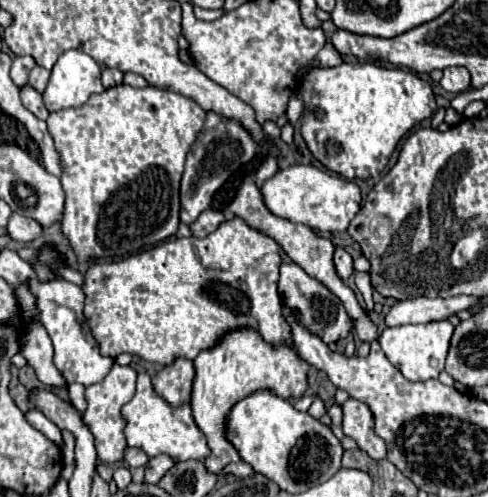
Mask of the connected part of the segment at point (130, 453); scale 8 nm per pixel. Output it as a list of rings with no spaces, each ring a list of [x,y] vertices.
[[[128,448],[128,450],[126,450],[126,456],[124,456],[124,462],[126,462],[128,466],[146,466],[148,454],[142,452],[140,448]]]

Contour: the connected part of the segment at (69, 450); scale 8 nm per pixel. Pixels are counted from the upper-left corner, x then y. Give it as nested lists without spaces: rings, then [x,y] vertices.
[[[62,432],[64,436],[64,448],[62,448],[62,456],[64,456],[64,464],[72,464],[74,462],[74,436],[70,432]]]

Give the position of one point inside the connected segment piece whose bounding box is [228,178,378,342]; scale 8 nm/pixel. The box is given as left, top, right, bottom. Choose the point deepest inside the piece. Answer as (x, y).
(312, 252)

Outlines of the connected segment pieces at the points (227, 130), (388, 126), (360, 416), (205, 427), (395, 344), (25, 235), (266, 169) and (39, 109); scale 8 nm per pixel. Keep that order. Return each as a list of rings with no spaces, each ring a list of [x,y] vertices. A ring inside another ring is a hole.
[[[208,112],[204,128],[198,132],[196,142],[190,146],[190,152],[186,156],[186,168],[180,184],[180,222],[192,224],[204,210],[208,210],[216,190],[224,186],[224,182],[232,176],[234,170],[238,170],[244,162],[252,160],[256,154],[256,140],[238,120]]]
[[[370,62],[314,68],[302,80],[300,94],[304,102],[302,138],[312,156],[348,180],[380,176],[400,138],[436,112],[436,100],[426,80],[404,68],[386,68]]]
[[[348,398],[342,404],[342,412],[344,412],[344,434],[354,438],[358,448],[364,450],[370,458],[384,460],[388,450],[384,440],[374,432],[374,416],[370,408],[360,400]]]
[[[240,328],[238,332],[228,332],[220,344],[212,350],[200,352],[194,360],[194,384],[192,384],[192,416],[196,426],[206,434],[210,456],[204,460],[204,466],[212,474],[222,474],[224,468],[232,462],[242,462],[238,450],[226,438],[228,416],[236,402],[244,400],[252,392],[270,390],[280,398],[300,398],[308,386],[308,364],[302,362],[290,348],[272,348],[268,346],[254,330]]]
[[[442,320],[442,322],[428,322],[428,324],[406,324],[406,326],[384,328],[378,342],[386,358],[404,374],[404,378],[416,382],[416,380],[438,378],[438,374],[444,370],[452,334],[454,334],[454,326],[448,320]]]
[[[12,214],[8,226],[6,226],[8,234],[12,236],[12,240],[16,242],[32,242],[42,234],[42,226],[26,216],[20,214]]]
[[[268,156],[268,158],[262,162],[262,166],[258,168],[258,172],[256,172],[256,184],[262,186],[266,180],[270,180],[270,178],[276,174],[277,170],[277,159],[274,158],[274,156]]]
[[[26,86],[26,88],[20,90],[20,96],[22,96],[22,104],[24,104],[36,118],[48,118],[50,112],[46,110],[46,106],[44,106],[44,102],[42,102],[42,94],[40,94],[40,92],[36,92],[34,88]]]

